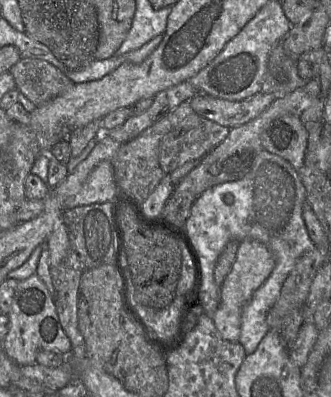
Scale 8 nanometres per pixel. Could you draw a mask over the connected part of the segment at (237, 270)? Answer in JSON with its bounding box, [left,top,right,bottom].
[212,240,275,342]

